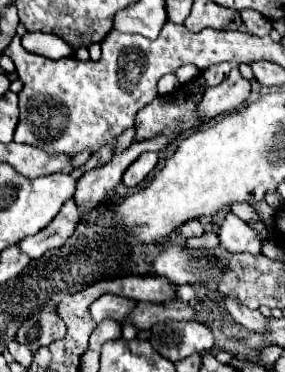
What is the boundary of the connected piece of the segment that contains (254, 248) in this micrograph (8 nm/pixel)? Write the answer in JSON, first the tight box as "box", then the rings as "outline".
{"box":[218,212,262,256],"outline":[[[232,212],[226,214],[226,220],[218,232],[218,238],[220,238],[220,246],[224,246],[232,254],[248,252],[248,254],[256,256],[256,254],[260,254],[260,248],[262,248],[260,236]]]}

